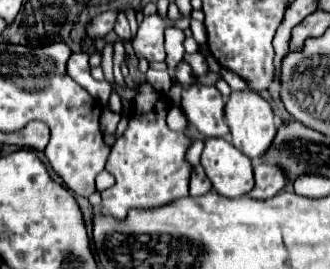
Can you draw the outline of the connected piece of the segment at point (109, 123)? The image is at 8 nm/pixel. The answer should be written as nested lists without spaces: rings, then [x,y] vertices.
[[[103,109],[103,113],[101,113],[101,131],[103,131],[105,135],[113,135],[115,129],[117,129],[119,119],[121,119],[119,115],[111,113],[109,109]]]

